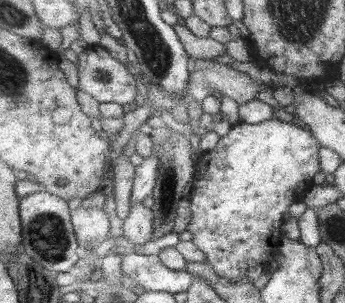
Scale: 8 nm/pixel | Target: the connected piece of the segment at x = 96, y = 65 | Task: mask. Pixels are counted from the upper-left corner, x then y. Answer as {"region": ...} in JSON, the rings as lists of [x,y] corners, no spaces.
{"region":[[[87,46],[85,52],[79,55],[78,69],[80,74],[79,89],[88,92],[100,103],[116,102],[117,104],[133,104],[137,98],[137,90],[141,86],[138,80],[129,72],[125,64],[115,60],[101,46]]]}

